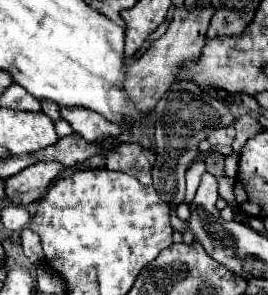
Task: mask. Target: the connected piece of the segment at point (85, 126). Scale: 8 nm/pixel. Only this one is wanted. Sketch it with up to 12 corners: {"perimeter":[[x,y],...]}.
{"perimeter":[[59,108],[85,140],[119,136],[121,128],[87,108]]}

